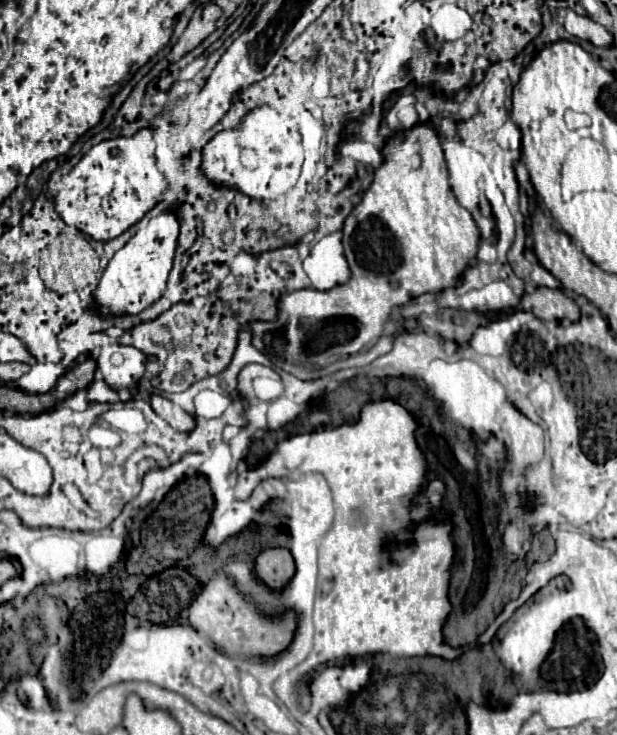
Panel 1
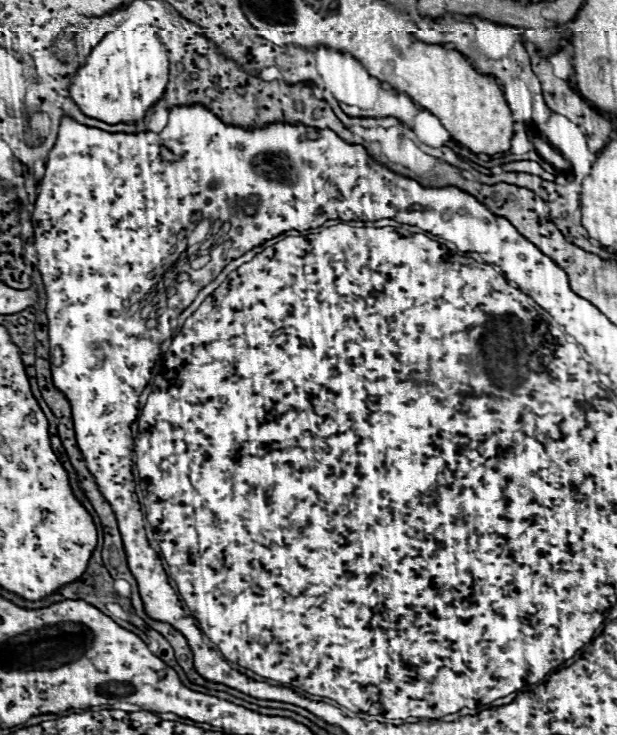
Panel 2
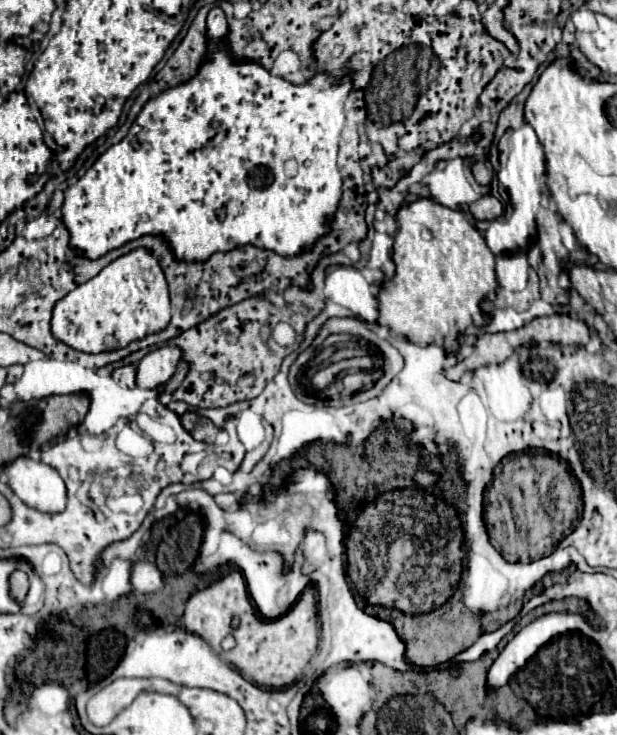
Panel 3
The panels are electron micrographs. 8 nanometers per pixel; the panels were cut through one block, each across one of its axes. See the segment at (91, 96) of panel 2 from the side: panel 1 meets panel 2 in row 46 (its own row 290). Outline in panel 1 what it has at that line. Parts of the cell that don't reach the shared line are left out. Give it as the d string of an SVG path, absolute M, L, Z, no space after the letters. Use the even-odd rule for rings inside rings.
M162 212L158 218L152 218L150 224L136 232L132 242L120 248L114 258L108 262L102 278L94 290L94 308L102 316L126 316L140 314L144 308L154 304L166 290L166 280L172 270L172 260L176 252L180 224L176 220L176 212ZM142 248L142 250L140 250ZM144 256L148 258L144 258Z

